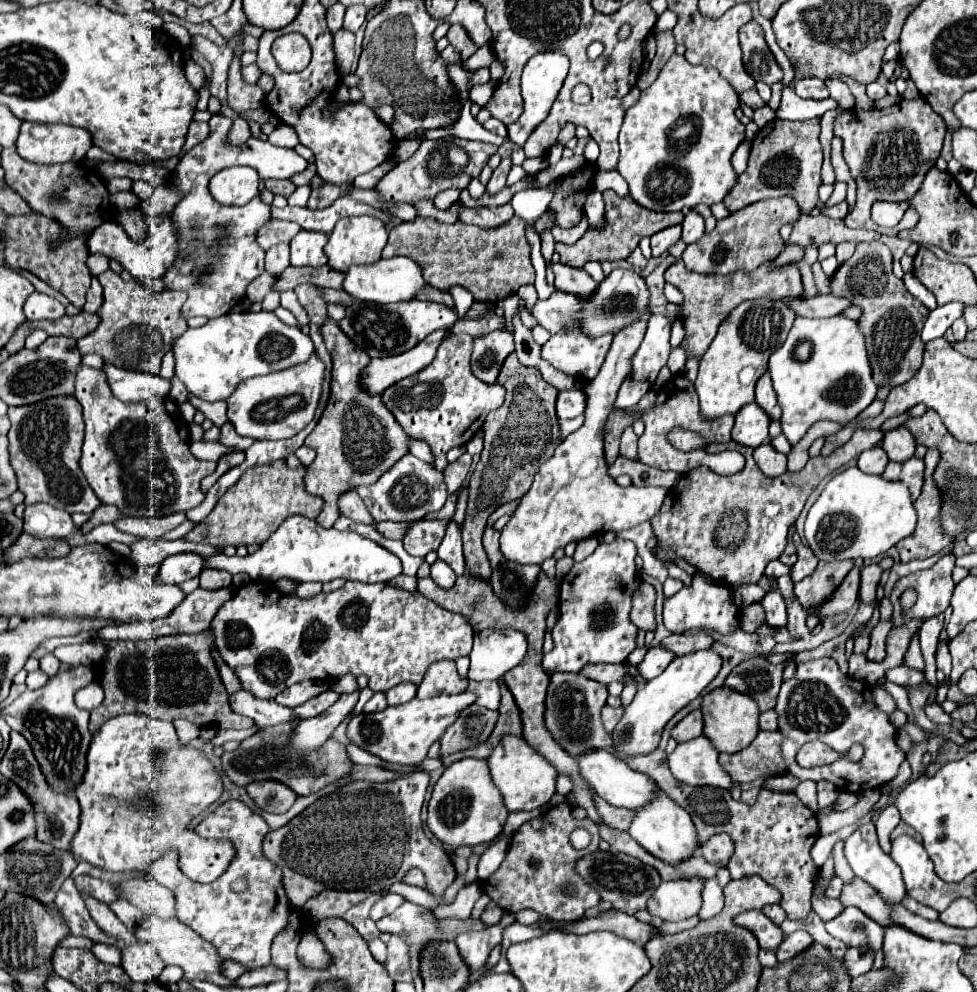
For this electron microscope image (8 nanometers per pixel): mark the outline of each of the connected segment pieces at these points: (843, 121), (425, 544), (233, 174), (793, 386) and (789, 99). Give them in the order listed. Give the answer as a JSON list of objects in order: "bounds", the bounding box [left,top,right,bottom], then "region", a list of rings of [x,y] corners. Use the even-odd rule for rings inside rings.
[{"bounds":[835,98,945,236],"region":[[[913,98],[905,100],[885,108],[885,110],[841,110],[835,116],[835,136],[843,140],[843,158],[851,170],[851,176],[857,182],[857,204],[855,210],[847,214],[845,224],[849,228],[867,228],[867,230],[879,230],[889,236],[899,234],[901,230],[909,230],[917,224],[919,214],[915,208],[907,208],[903,220],[895,228],[879,228],[871,220],[871,204],[885,200],[885,202],[909,202],[917,190],[921,188],[925,174],[935,166],[943,138],[945,138],[945,122],[943,118],[933,112],[933,108],[925,102],[925,98]],[[875,140],[887,140],[887,154],[875,156]]]},{"bounds":[403,520,447,558],"region":[[[417,520],[409,522],[409,528],[403,536],[403,548],[411,556],[425,558],[427,552],[437,550],[441,538],[445,536],[445,522],[447,520]]]},{"bounds":[209,166,259,206],"region":[[[249,166],[225,168],[211,178],[209,190],[219,204],[243,206],[259,194],[259,174]]]},{"bounds":[769,316,879,444],"region":[[[797,316],[785,344],[771,356],[769,372],[783,408],[781,424],[789,444],[797,444],[819,420],[851,422],[875,400],[879,390],[873,382],[865,336],[857,322],[845,316],[825,320]]]},{"bounds":[777,86,837,120],"region":[[[785,86],[781,106],[777,108],[777,118],[781,118],[781,120],[811,120],[811,118],[821,118],[831,108],[837,108],[837,102],[833,98],[803,100],[789,86]]]}]

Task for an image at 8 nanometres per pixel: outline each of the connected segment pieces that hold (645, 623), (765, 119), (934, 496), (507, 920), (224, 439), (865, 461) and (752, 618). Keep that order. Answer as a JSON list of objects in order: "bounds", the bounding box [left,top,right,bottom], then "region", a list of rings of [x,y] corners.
[{"bounds":[631,584,655,630],"region":[[[643,584],[641,590],[633,596],[631,622],[641,630],[655,630],[655,588],[651,584]]]},{"bounds":[755,104,776,129],"region":[[[767,104],[761,110],[755,110],[755,124],[761,129],[770,121],[776,118],[775,111],[772,110]]]},{"bounds":[895,446,953,562],"region":[[[931,446],[925,454],[925,484],[923,484],[923,492],[921,496],[915,500],[915,510],[919,514],[919,520],[917,520],[917,528],[915,532],[905,538],[905,542],[899,542],[895,548],[899,550],[899,556],[901,556],[901,562],[909,562],[909,560],[915,560],[915,558],[929,558],[937,552],[941,552],[947,544],[953,542],[953,536],[945,534],[943,528],[941,528],[941,518],[939,518],[939,510],[941,510],[941,504],[943,504],[943,496],[941,496],[941,490],[937,488],[935,480],[933,480],[933,472],[937,468],[941,460],[941,452],[937,446]]]},{"bounds":[455,911,515,970],"region":[[[505,911],[498,924],[487,926],[481,932],[465,932],[455,938],[455,942],[461,950],[461,956],[465,958],[465,962],[469,962],[471,970],[477,970],[487,962],[489,952],[501,942],[501,930],[515,920],[515,913]]]},{"bounds":[219,424,255,450],"region":[[[225,424],[221,428],[221,438],[219,438],[219,444],[227,446],[227,448],[235,448],[235,450],[247,450],[255,440],[253,438],[243,438],[239,436],[231,424]]]},{"bounds":[859,448,889,474],"region":[[[871,448],[859,454],[859,468],[869,474],[883,474],[889,458],[881,448]]]},{"bounds":[741,604,765,632],"region":[[[761,604],[757,606],[747,606],[745,610],[741,610],[741,626],[745,632],[757,632],[757,628],[765,622],[765,610]]]}]

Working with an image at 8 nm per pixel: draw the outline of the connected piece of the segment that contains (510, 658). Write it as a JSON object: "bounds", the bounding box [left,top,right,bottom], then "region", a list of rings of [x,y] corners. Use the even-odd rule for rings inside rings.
{"bounds":[469,630,527,680],"region":[[[483,630],[475,634],[473,650],[469,654],[469,680],[499,680],[507,670],[517,666],[525,656],[527,642],[517,630]]]}

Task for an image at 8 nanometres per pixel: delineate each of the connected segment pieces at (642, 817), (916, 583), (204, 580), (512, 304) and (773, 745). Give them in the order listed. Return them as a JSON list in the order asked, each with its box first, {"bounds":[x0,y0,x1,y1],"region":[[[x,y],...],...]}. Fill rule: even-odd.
[{"bounds":[629,792,697,866],"region":[[[661,792],[661,798],[657,798],[657,802],[649,802],[649,806],[645,806],[645,810],[635,812],[635,818],[631,822],[629,834],[655,858],[677,866],[683,860],[691,858],[697,854],[697,830],[689,818],[689,814],[685,814],[685,810],[681,810],[665,792]]]},{"bounds":[891,554,955,626],"region":[[[953,554],[943,556],[935,566],[915,572],[915,574],[909,574],[895,584],[895,588],[891,592],[893,624],[895,626],[901,626],[901,622],[909,620],[909,618],[927,620],[927,618],[947,610],[947,606],[951,602],[953,588],[955,588],[955,582],[951,578],[955,559]],[[907,588],[913,588],[919,594],[919,598],[909,610],[903,610],[899,600]]]},{"bounds":[201,568,231,590],"region":[[[205,568],[201,572],[201,588],[205,590],[219,590],[219,588],[225,588],[225,586],[231,586],[231,574],[225,572],[225,570],[211,570],[211,568]]]},{"bounds":[497,294,520,332],"region":[[[514,294],[497,303],[498,307],[504,309],[504,317],[507,320],[507,330],[509,330],[509,332],[513,332],[513,324],[511,323],[511,321],[513,315],[517,311],[519,301],[520,301],[519,296],[517,294]]]},{"bounds":[721,730,785,782],"region":[[[761,730],[757,738],[737,754],[721,754],[721,768],[733,778],[733,782],[753,782],[763,776],[779,776],[785,772],[785,762],[781,756],[783,734]]]}]

